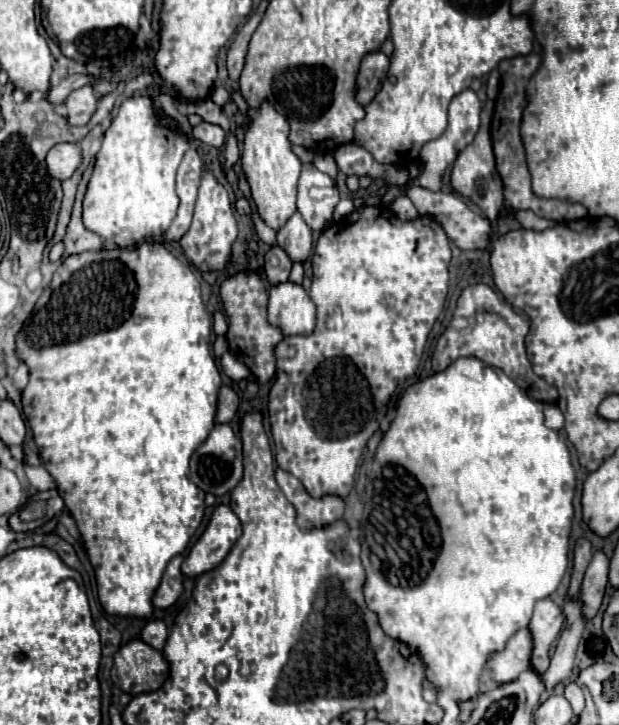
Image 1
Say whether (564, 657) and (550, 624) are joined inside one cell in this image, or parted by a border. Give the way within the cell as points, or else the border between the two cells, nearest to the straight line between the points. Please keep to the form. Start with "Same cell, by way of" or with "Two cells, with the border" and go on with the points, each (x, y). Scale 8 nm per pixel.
Two cells, with the border (542, 675), (550, 665), (552, 648), (563, 630), (563, 625), (565, 625), (565, 615), (563, 615), (562, 607)

